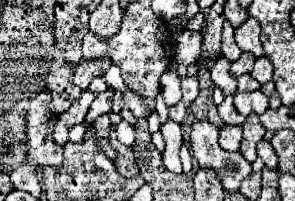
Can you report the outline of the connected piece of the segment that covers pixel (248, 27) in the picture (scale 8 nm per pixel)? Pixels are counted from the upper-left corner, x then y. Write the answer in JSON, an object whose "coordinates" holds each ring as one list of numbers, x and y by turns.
{"coordinates":[[247,18,245,24,235,28,235,42,243,52,251,52,253,56,263,56,263,46,259,42,259,22,255,18]]}

